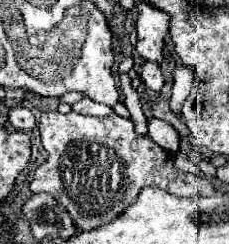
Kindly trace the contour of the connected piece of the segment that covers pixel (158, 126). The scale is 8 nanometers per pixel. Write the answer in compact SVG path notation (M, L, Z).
M153 117L153 119L149 119L147 129L149 129L149 137L159 147L163 147L169 153L177 153L179 151L179 135L167 121L161 121L161 119Z

